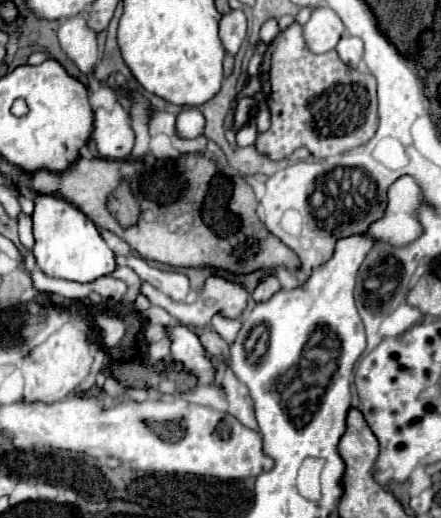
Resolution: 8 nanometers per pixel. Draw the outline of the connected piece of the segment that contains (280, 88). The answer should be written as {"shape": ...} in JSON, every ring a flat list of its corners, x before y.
{"shape":[[292,23,268,45,260,67,262,91,268,95,272,125,260,133,256,147,278,161,306,147,316,159,340,155,364,145,376,133,376,79,356,67,348,67,336,51,314,55,306,49,302,27]]}

